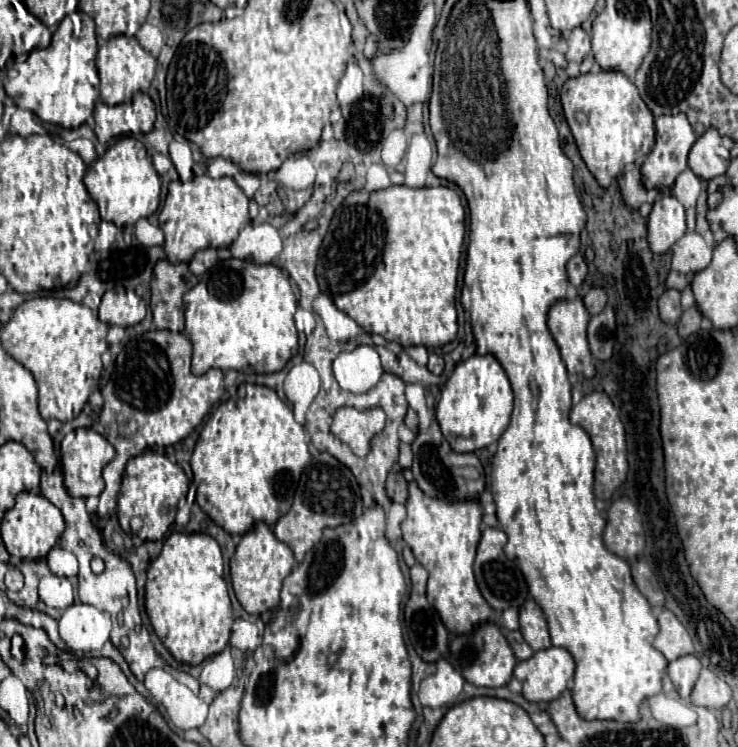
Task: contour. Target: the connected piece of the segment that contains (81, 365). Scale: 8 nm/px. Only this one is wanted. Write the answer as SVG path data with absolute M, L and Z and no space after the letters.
M35 297L17 307L11 321L3 325L1 345L3 349L19 361L37 381L39 387L39 413L45 421L59 419L59 421L73 421L83 405L87 403L89 395L98 386L101 375L101 355L107 351L107 331L105 325L89 307L75 303L71 299L55 299L55 297Z

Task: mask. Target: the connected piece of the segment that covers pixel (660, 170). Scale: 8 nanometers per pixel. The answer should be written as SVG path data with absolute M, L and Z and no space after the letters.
M685 113L657 117L655 129L657 143L641 169L645 187L661 187L663 181L673 177L673 169L685 169L687 153L697 139Z

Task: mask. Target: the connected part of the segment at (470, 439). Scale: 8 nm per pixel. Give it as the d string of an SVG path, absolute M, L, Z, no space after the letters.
M475 353L453 369L447 387L441 391L435 415L443 437L453 445L453 449L469 453L495 443L503 435L503 431L509 425L511 409L513 409L513 391L505 375L505 369L491 353L489 355Z

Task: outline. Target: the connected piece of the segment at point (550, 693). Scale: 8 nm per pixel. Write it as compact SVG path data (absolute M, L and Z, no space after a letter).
M549 647L537 651L531 659L519 661L513 677L523 685L523 697L527 701L553 701L573 679L575 661L563 647Z

